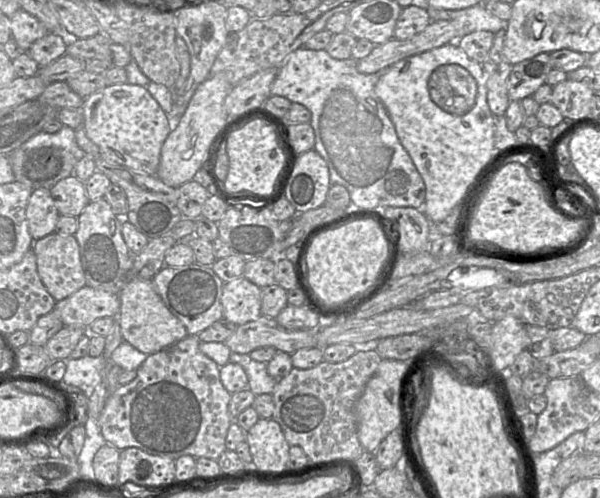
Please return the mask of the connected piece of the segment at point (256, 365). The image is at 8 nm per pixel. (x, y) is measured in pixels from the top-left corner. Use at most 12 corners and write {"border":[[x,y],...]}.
{"border":[[231,353],[230,362],[243,367],[248,388],[272,394],[277,381],[268,363],[249,354]]}

